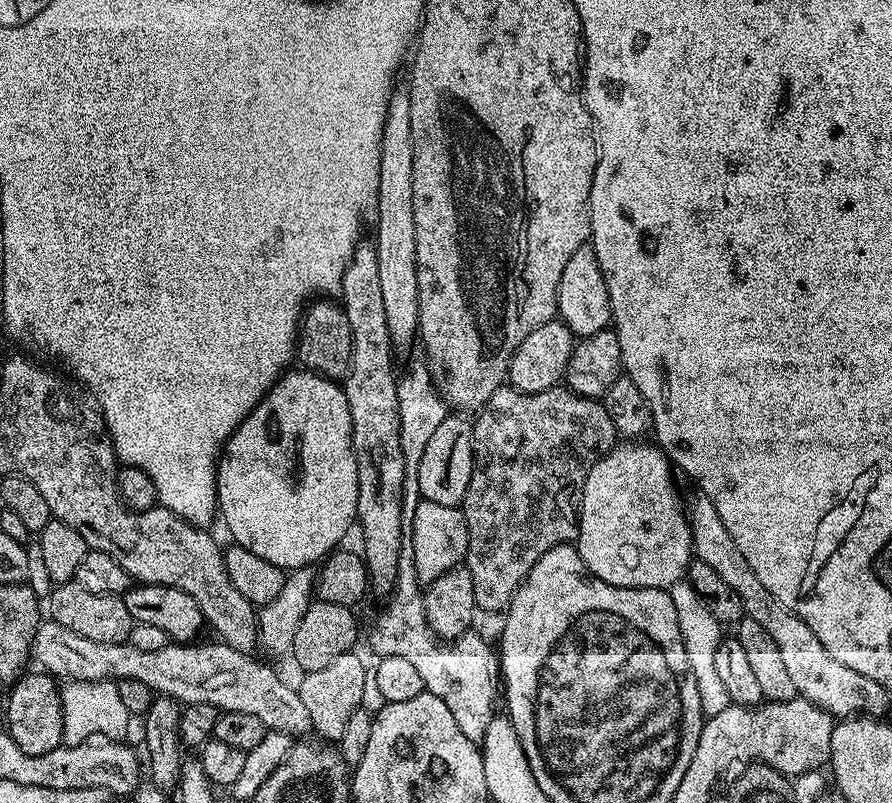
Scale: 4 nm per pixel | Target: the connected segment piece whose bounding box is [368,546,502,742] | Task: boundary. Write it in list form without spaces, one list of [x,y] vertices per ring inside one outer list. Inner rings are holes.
[[[401,547],[396,582],[387,600],[388,605],[381,610],[380,617],[368,632],[368,644],[376,651],[375,655],[407,658],[422,677],[425,692],[446,702],[462,734],[471,740],[483,741],[488,723],[494,715],[492,699],[496,692],[498,696],[498,685],[502,680],[500,662],[493,645],[491,648],[476,630],[466,631],[451,642],[432,635],[426,622],[422,585],[412,565],[411,547]]]

